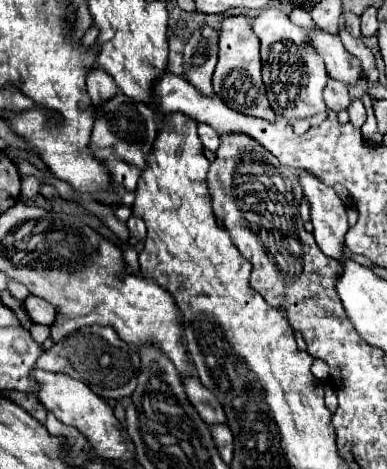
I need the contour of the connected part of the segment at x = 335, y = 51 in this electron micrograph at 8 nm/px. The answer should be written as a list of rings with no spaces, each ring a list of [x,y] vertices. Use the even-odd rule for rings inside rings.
[[[312,28],[310,44],[316,50],[316,54],[324,60],[330,78],[336,78],[344,84],[354,84],[360,78],[360,62],[356,56],[346,52],[338,34],[330,34],[322,28]]]

